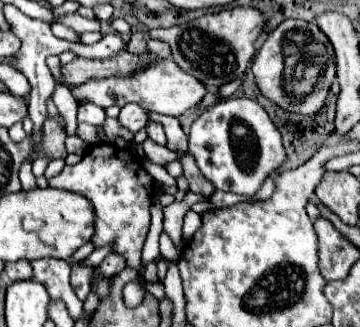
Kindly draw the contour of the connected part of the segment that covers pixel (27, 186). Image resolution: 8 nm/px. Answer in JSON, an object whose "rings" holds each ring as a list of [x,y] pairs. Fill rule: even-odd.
{"rings":[[[25,160],[23,162],[23,168],[19,172],[19,178],[21,178],[21,186],[23,190],[33,190],[37,184],[35,184],[35,176],[31,172],[31,160]]]}

